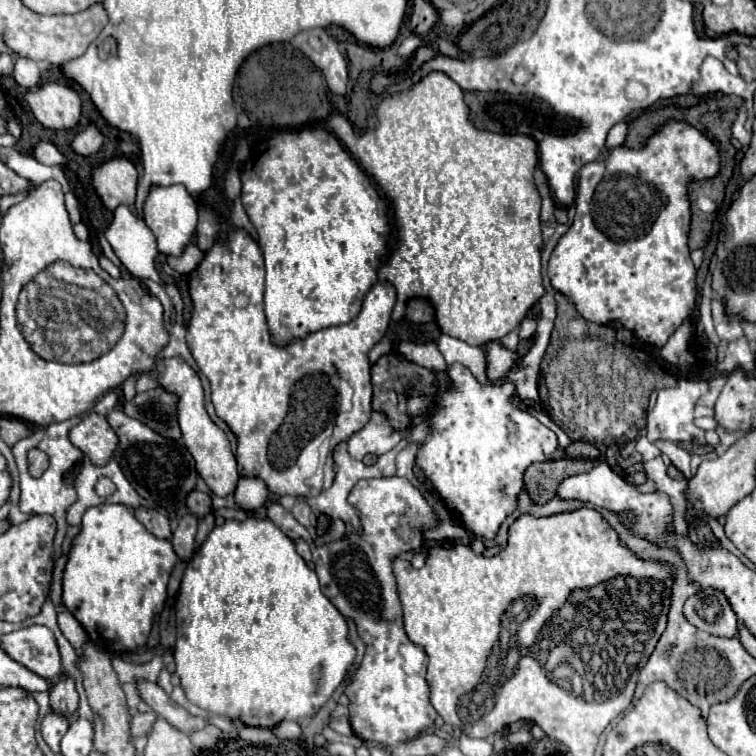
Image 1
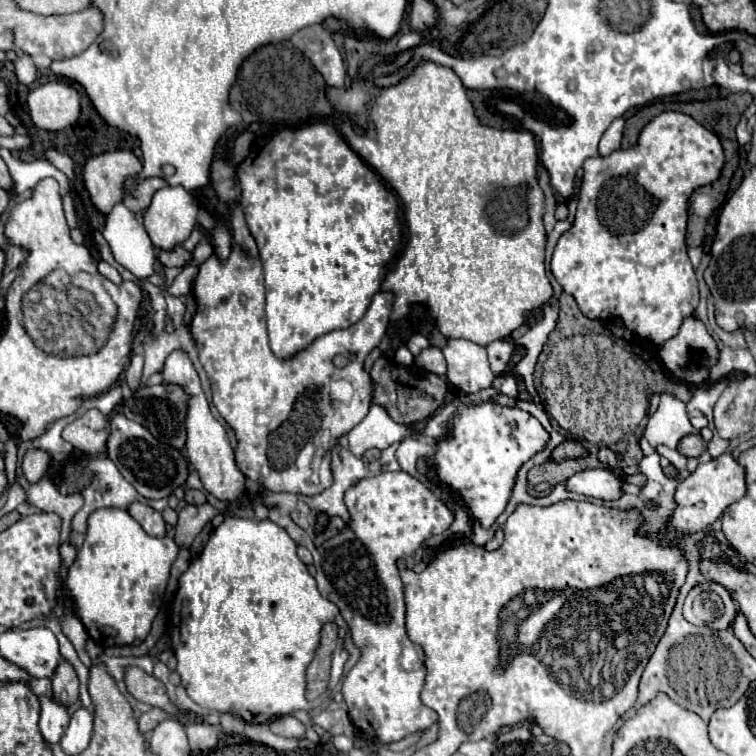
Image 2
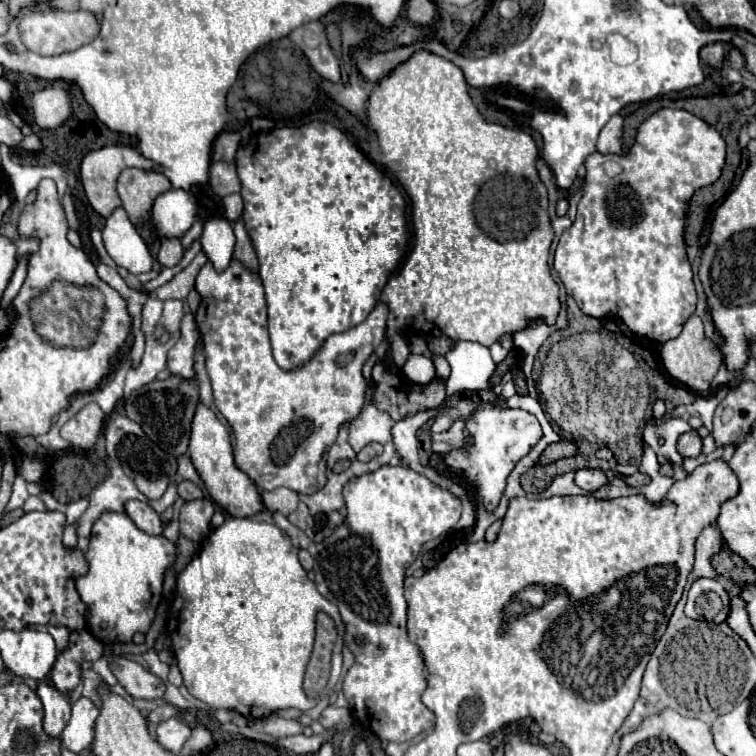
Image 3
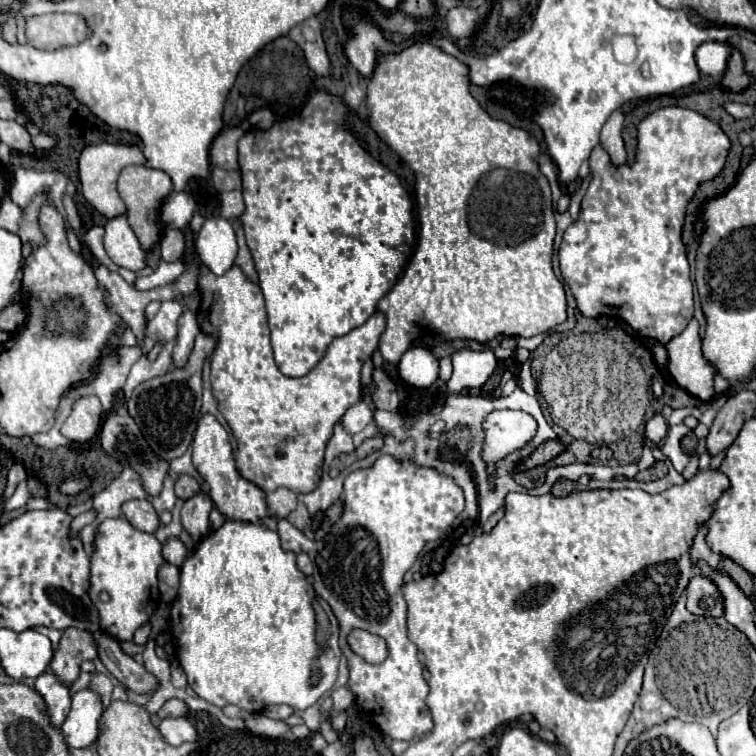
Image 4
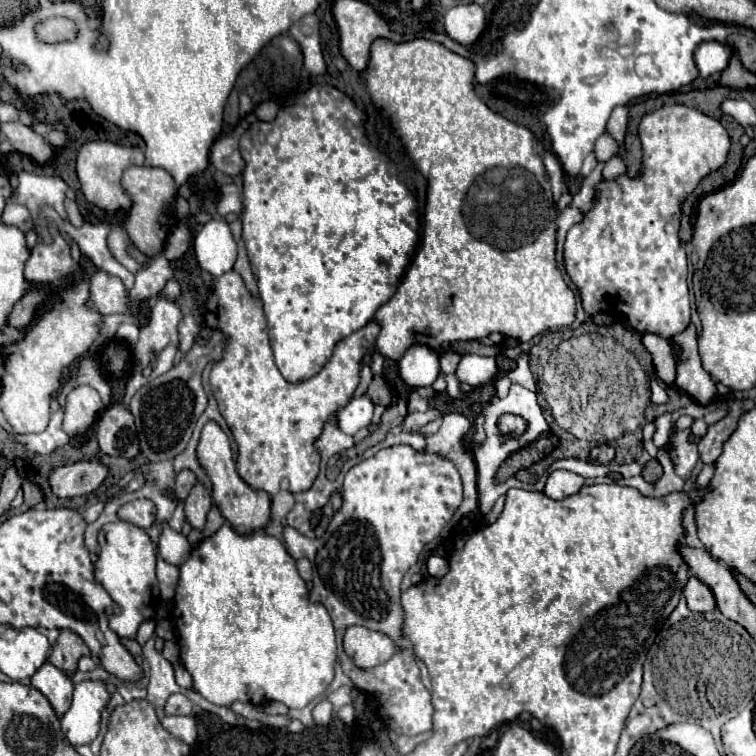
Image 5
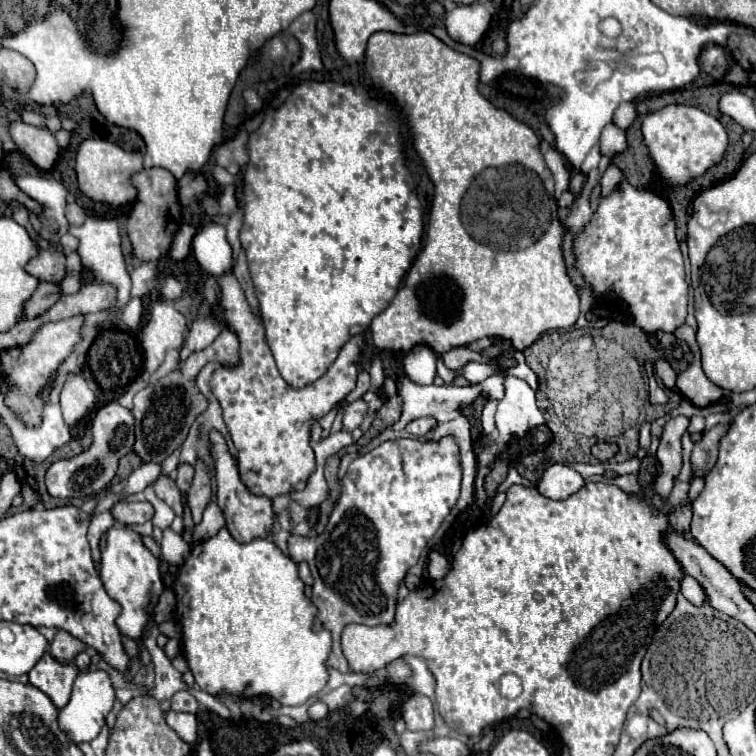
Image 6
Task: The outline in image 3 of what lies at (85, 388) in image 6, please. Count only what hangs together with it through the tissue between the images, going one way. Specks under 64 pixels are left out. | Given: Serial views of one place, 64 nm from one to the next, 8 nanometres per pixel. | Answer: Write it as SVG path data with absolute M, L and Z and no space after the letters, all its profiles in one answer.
M96 402L86 404L72 420L68 420L60 434L62 438L66 438L72 446L76 448L92 448L102 432L104 426L104 412L100 410L100 406Z

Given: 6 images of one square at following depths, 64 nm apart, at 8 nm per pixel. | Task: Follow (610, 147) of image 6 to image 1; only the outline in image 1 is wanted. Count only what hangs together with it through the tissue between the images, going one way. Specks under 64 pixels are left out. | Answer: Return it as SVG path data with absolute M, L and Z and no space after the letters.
M666 120L640 150L614 148L606 160L584 164L580 170L574 222L558 240L548 262L552 286L566 294L586 320L596 324L620 320L640 340L662 348L696 306L696 270L688 250L688 184L692 178L706 180L718 172L718 146L684 120Z

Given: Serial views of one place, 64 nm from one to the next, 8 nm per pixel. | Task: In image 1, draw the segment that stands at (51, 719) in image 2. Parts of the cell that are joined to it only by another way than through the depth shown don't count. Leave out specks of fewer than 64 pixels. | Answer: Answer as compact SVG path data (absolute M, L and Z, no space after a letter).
M48 712L44 718L42 718L42 724L40 724L40 732L42 732L42 738L46 740L46 744L54 750L54 752L60 752L60 738L66 734L68 730L68 720L60 714L60 712Z

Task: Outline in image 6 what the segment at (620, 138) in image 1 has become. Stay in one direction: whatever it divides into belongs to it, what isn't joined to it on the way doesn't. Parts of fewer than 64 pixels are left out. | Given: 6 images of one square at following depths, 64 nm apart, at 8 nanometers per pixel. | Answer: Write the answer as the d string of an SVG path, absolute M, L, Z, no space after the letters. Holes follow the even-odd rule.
M628 102L628 104L620 104L618 110L614 112L614 124L618 124L620 128L628 128L636 118L636 104ZM608 166L606 168L606 172L602 174L602 184L600 184L600 188L602 188L602 198L604 196L608 196L616 186L618 186L618 182L622 180L622 172L616 168L616 166Z

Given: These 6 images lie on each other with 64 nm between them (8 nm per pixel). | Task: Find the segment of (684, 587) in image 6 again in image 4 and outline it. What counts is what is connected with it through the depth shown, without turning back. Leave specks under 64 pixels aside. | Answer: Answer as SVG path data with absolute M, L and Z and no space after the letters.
M696 574L686 588L686 596L688 612L698 616L722 616L722 596L712 580Z

